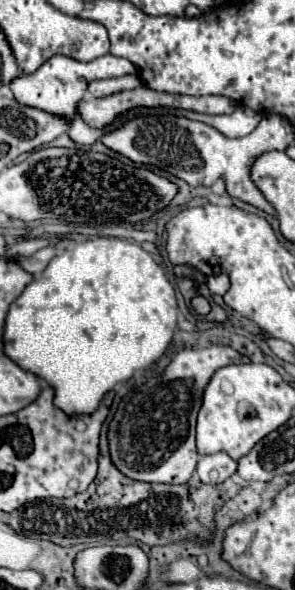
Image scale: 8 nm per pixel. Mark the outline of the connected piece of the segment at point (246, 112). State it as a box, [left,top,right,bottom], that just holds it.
[194,105,262,137]

